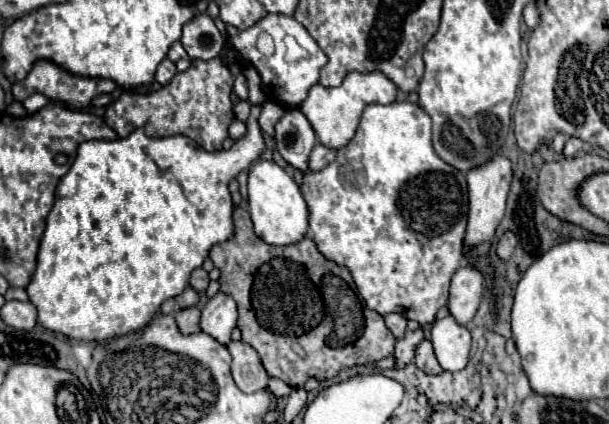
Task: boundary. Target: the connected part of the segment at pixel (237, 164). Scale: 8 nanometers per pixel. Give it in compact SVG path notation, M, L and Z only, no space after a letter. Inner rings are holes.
M252 104L252 114L246 122L248 132L244 138L236 140L234 146L230 150L220 150L220 152L206 152L202 146L194 144L192 140L188 140L186 136L168 136L168 138L150 138L144 134L144 130L134 130L128 138L118 138L118 140L88 140L82 142L78 146L78 154L76 160L72 164L72 168L68 170L68 174L64 174L58 182L56 188L56 200L54 206L46 218L46 230L42 234L40 240L40 250L38 250L38 264L36 264L36 272L30 280L30 284L26 286L28 298L30 302L38 308L38 322L52 330L52 332L60 332L68 338L74 340L106 340L106 338L114 338L114 336L124 336L132 330L140 330L144 328L152 316L156 314L156 310L160 308L160 304L168 298L178 296L190 280L190 274L194 268L200 268L204 258L208 256L208 250L214 244L226 242L234 236L234 224L232 224L232 198L228 192L228 184L232 178L236 178L244 168L248 168L264 150L264 140L262 140L262 132L258 128L256 118L260 116L262 106L260 104Z

